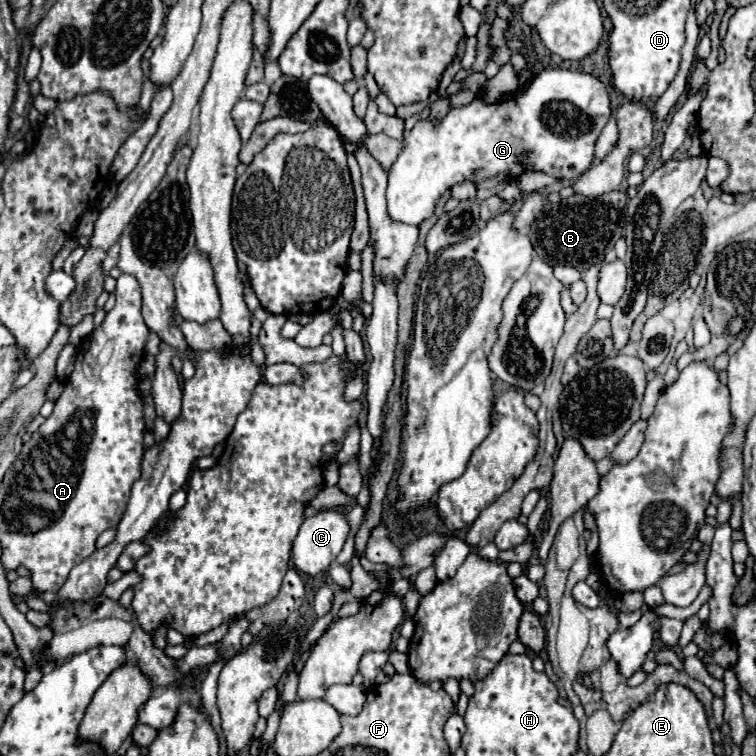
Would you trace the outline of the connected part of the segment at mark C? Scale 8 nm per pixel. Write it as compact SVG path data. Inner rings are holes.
M326 509L326 511L318 511L316 515L308 517L302 523L302 527L294 539L294 547L292 547L292 559L294 559L296 569L306 575L318 575L318 573L326 571L328 565L342 551L342 547L348 539L348 533L350 533L350 523L342 509Z

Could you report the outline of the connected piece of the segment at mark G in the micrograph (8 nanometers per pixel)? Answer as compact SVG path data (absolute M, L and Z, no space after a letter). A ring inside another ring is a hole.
M554 67L538 73L530 81L530 87L522 89L520 95L514 93L512 97L494 105L484 105L482 99L476 97L470 105L462 109L450 109L440 125L432 125L430 119L420 121L410 133L404 131L404 153L398 155L392 171L388 173L388 217L398 223L420 225L434 213L438 197L452 185L468 177L480 181L500 171L506 171L510 177L518 177L522 171L534 169L544 171L556 179L574 181L592 167L594 145L610 117L610 93L608 87L596 75L584 73L580 69Z

